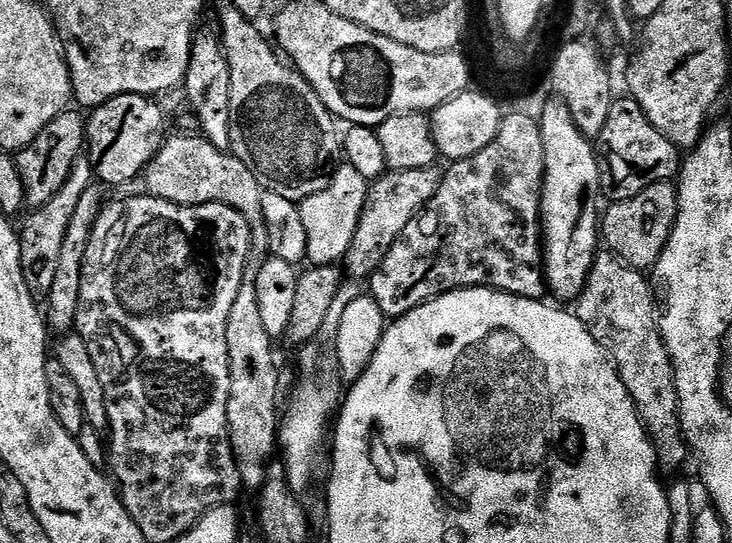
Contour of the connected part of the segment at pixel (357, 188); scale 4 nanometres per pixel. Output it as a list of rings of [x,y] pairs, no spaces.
[[[341,163],[333,171],[328,185],[318,194],[299,201],[302,226],[306,230],[307,263],[312,266],[321,264],[335,265],[348,252],[348,246],[354,236],[358,218],[368,193],[369,181],[354,170],[354,166]]]

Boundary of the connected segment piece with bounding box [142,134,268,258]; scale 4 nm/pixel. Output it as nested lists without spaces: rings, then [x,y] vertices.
[[[203,135],[172,136],[161,143],[142,180],[148,183],[147,191],[160,200],[174,202],[181,206],[198,206],[199,204],[225,204],[246,218],[248,228],[252,231],[251,255],[263,257],[268,252],[268,233],[264,231],[262,218],[260,183],[255,174],[231,151],[215,148],[205,140]]]

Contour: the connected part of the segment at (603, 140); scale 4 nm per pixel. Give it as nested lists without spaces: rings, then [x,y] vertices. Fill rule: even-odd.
[[[631,98],[613,99],[610,118],[606,118],[606,126],[602,126],[602,134],[595,137],[594,147],[600,175],[600,191],[609,201],[615,202],[634,198],[634,194],[642,194],[646,186],[666,184],[677,179],[682,163],[681,149],[675,148],[667,138],[642,114],[642,106]]]

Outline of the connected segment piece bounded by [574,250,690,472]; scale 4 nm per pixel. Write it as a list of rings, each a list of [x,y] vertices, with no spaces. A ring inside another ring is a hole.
[[[607,250],[601,251],[594,260],[589,276],[586,278],[585,288],[582,290],[579,299],[575,301],[574,315],[576,315],[582,323],[584,323],[586,330],[590,330],[590,334],[594,338],[594,342],[598,342],[598,346],[602,346],[602,350],[612,359],[613,364],[615,364],[618,374],[622,378],[622,382],[626,386],[626,390],[634,402],[638,418],[642,422],[644,429],[648,431],[648,439],[652,441],[652,447],[656,449],[657,465],[659,465],[663,471],[665,468],[668,472],[676,472],[683,466],[684,463],[687,462],[688,456],[690,460],[690,449],[685,441],[683,432],[680,431],[680,403],[678,402],[678,394],[676,393],[676,375],[672,373],[672,359],[666,350],[664,339],[660,337],[660,326],[658,323],[658,300],[657,297],[656,300],[652,297],[653,285],[650,283],[650,280],[650,285],[648,285],[648,280],[644,276],[647,275],[645,275],[643,271],[634,269],[630,267],[630,265],[622,263],[617,256],[613,256],[611,252]]]

